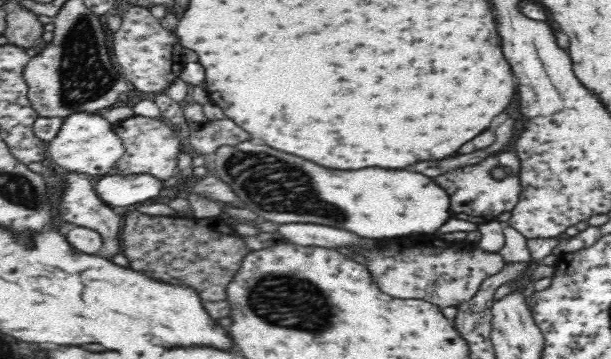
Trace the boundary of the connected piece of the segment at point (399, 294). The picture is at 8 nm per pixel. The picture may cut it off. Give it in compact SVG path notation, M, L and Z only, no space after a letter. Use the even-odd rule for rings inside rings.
M435 238L423 247L407 247L403 243L381 245L381 249L350 249L367 257L367 267L377 281L379 289L391 297L402 300L427 300L440 308L458 307L469 301L488 277L499 273L506 261L499 252L481 250L478 245L450 245L443 239Z

